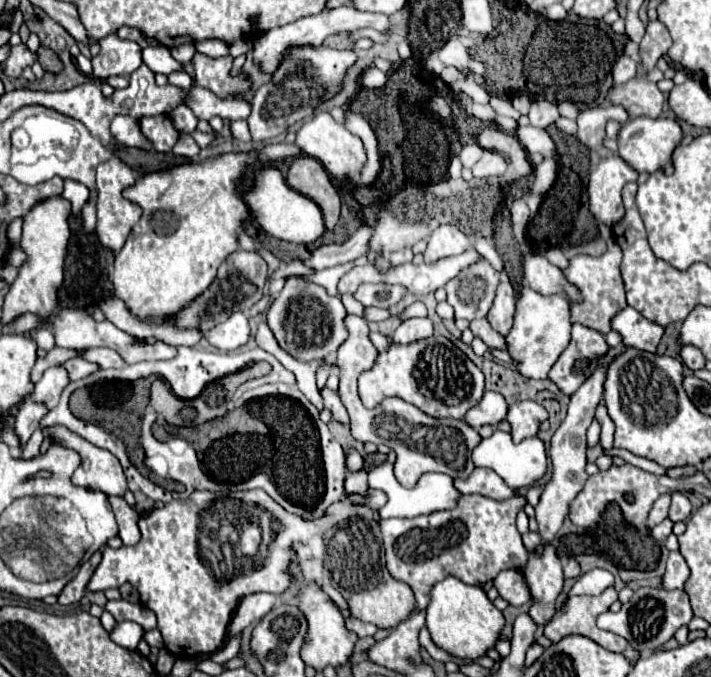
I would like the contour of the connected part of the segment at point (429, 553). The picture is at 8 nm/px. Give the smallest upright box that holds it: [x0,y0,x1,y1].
[381,495,527,611]

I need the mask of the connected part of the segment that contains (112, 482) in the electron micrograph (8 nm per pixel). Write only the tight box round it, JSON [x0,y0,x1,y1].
[43,429,127,497]

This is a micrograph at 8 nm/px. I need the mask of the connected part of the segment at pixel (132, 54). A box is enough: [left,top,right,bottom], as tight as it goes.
[93,35,141,79]

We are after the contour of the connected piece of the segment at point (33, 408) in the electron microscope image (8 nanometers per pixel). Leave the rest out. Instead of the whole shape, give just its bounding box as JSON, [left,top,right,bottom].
[15,403,47,443]

